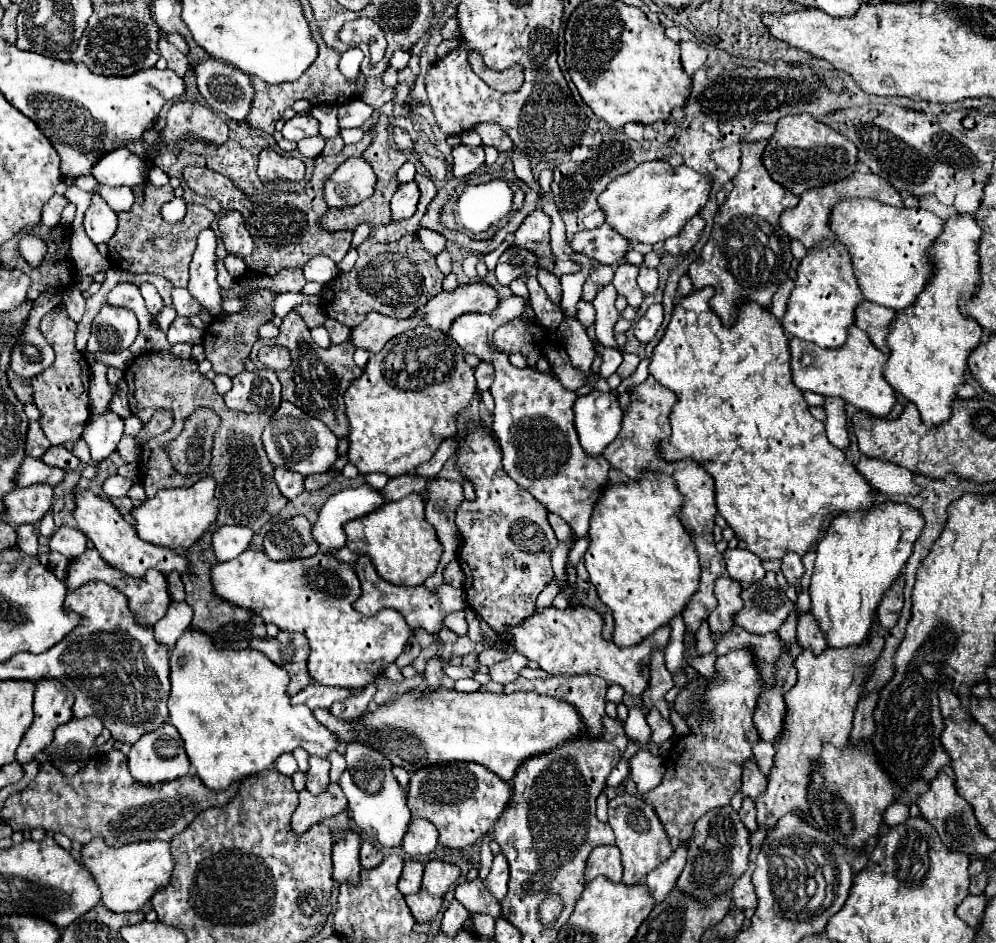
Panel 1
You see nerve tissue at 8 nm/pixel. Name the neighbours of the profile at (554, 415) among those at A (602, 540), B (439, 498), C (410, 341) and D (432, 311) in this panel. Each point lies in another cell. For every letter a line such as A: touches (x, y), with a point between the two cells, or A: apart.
A: touches (593, 510)
B: apart
C: touches (455, 341)
D: touches (473, 311)

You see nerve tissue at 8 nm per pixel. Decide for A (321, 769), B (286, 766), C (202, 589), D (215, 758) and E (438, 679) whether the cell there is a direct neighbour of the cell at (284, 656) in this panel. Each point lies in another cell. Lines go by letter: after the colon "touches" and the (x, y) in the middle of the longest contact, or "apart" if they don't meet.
A: apart
B: apart
C: touches (256, 638)
D: touches (277, 665)
E: apart

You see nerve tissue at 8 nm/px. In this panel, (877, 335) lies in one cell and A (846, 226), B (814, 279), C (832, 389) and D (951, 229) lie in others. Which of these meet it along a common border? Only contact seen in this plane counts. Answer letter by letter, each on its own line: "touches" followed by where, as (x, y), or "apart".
A: touches (881, 305)
B: touches (855, 313)
C: touches (871, 340)
D: touches (889, 332)

